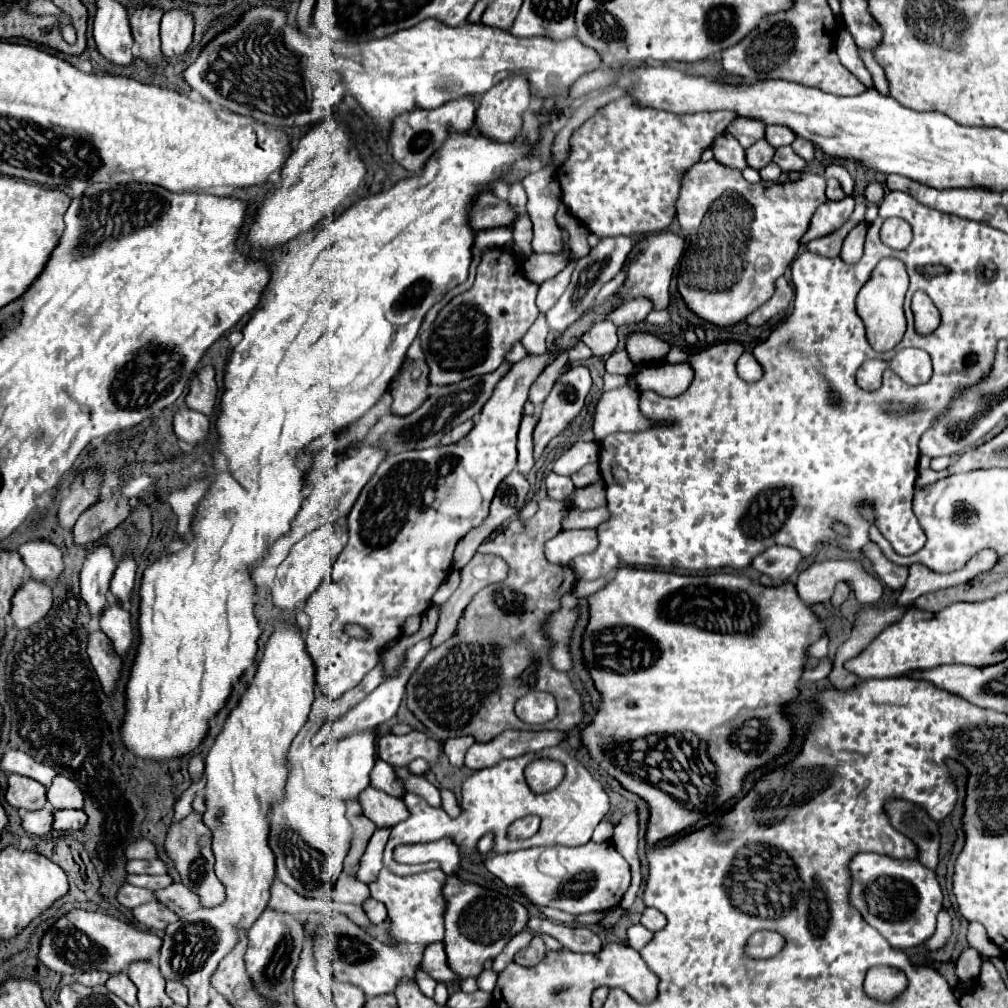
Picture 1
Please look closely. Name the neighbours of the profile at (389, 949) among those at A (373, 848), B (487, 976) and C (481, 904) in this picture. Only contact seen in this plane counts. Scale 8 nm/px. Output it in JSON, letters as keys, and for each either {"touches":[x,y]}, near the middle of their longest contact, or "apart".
{"A":{"touches":[376,875]},"B":"apart","C":{"touches":[444,907]}}

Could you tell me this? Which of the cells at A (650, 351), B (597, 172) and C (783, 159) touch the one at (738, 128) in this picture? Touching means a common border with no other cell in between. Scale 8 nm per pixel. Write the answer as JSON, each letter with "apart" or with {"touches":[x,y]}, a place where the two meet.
{"A":"apart","B":{"touches":[730,123]},"C":"apart"}

